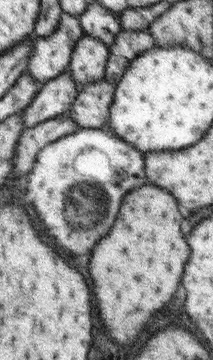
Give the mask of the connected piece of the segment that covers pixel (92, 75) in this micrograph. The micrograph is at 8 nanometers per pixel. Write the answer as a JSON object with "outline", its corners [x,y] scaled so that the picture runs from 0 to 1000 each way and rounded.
{"outline":[[[394,94],[347,125],[319,197],[376,239],[479,222],[498,211],[516,150],[516,128]]]}

